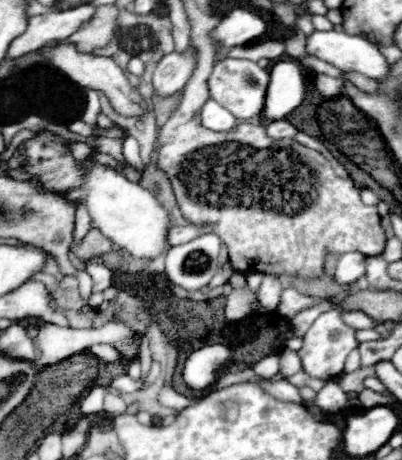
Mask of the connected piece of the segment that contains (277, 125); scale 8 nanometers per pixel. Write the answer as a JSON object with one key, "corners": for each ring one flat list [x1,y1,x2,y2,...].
{"corners":[[276,120,276,122,270,122,266,126,266,132,268,132,270,138,280,140,280,138,294,138,298,128,294,124,290,124,288,120]]}

